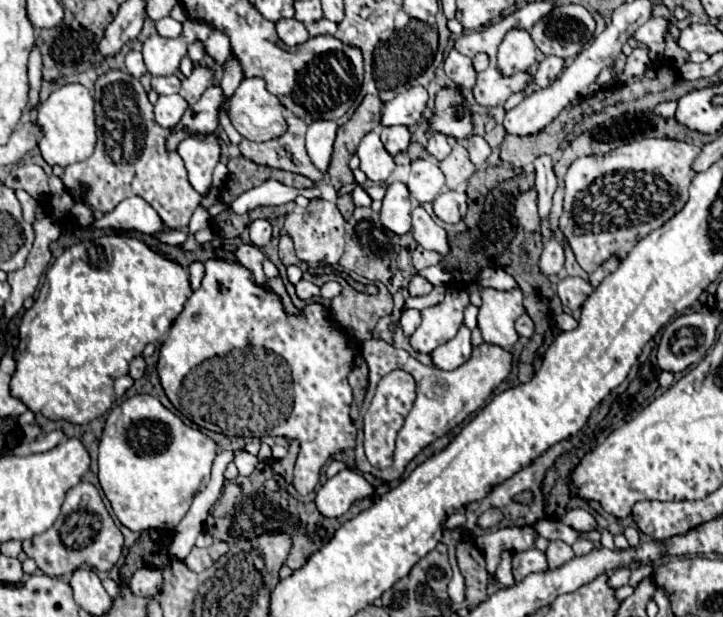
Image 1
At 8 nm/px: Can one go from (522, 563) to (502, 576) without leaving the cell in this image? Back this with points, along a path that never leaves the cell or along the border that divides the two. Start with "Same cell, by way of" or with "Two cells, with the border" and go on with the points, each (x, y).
Two cells, with the border (513, 555), (512, 568), (514, 578), (516, 579), (516, 583)

